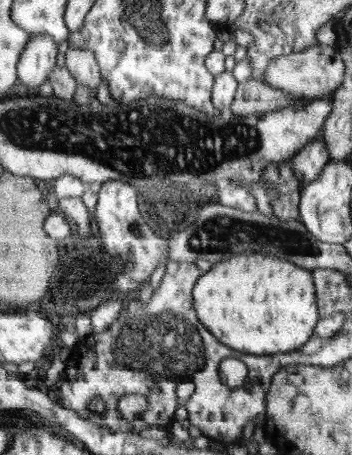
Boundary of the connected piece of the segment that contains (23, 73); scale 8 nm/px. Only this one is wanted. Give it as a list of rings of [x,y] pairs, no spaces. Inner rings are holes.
[[[48,34],[30,35],[30,42],[26,44],[18,62],[19,79],[26,85],[27,91],[34,89],[38,93],[38,87],[48,81],[60,49],[63,48]]]

